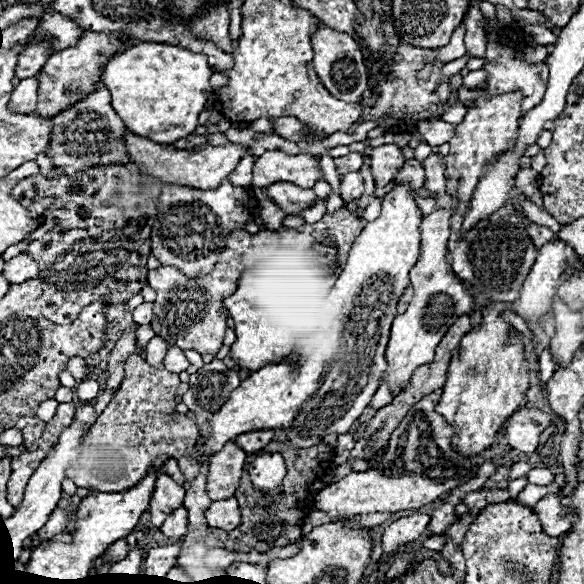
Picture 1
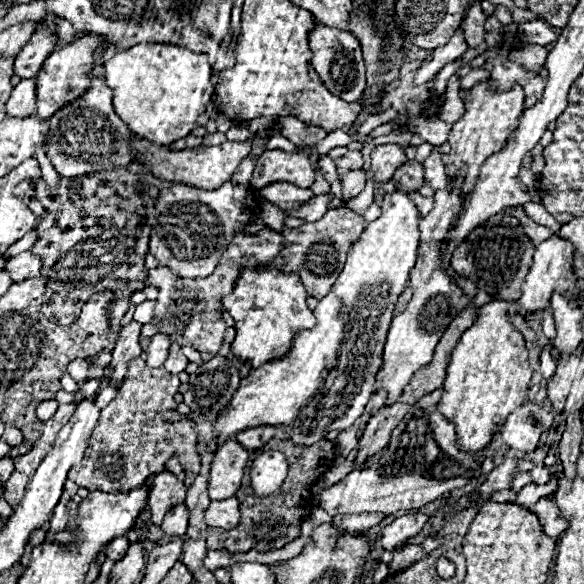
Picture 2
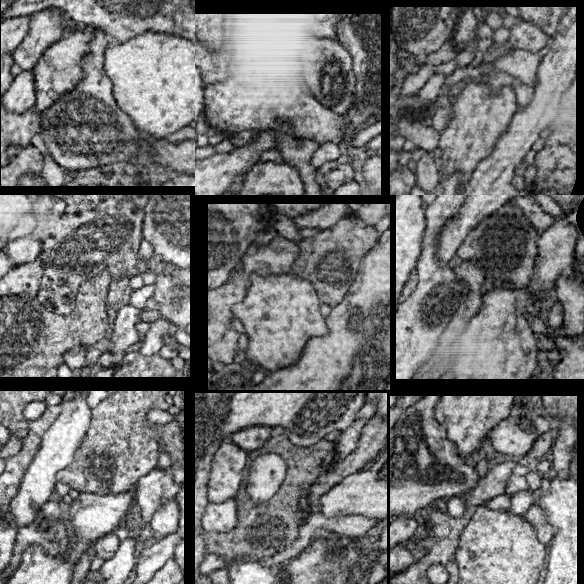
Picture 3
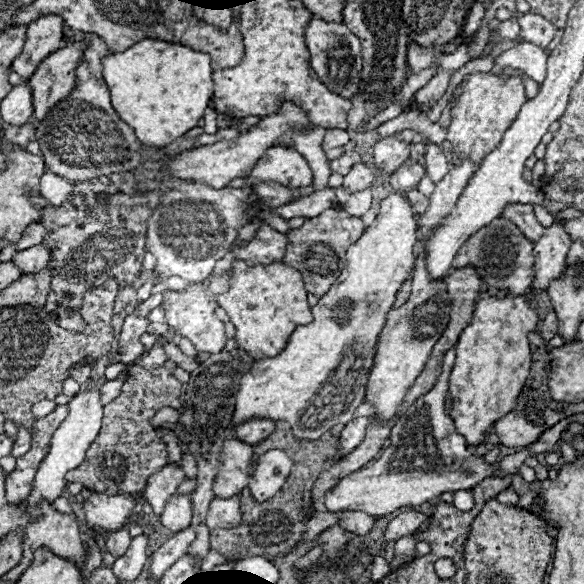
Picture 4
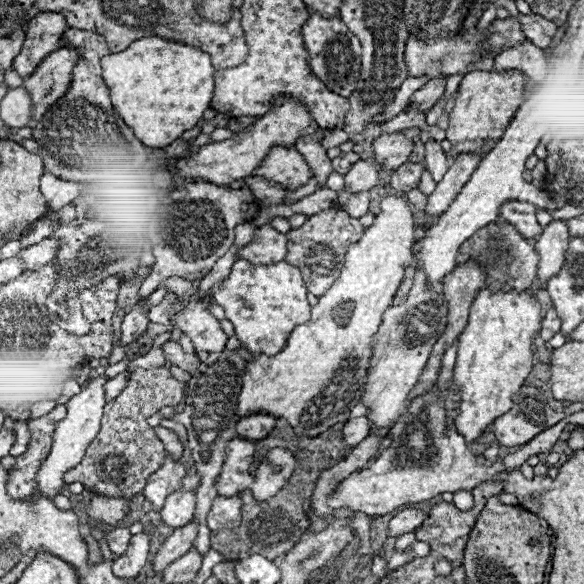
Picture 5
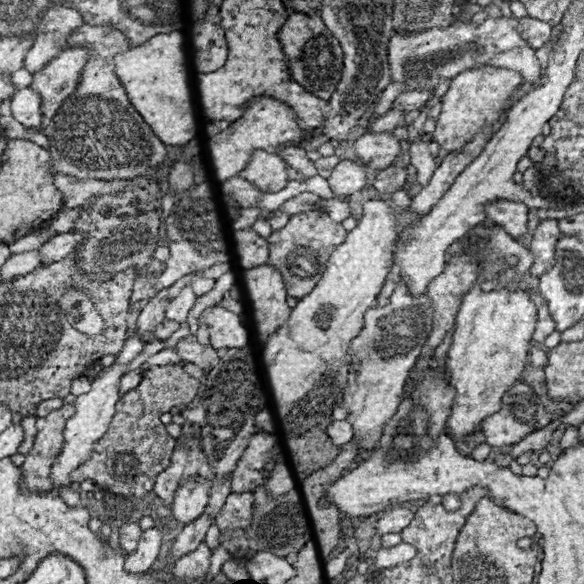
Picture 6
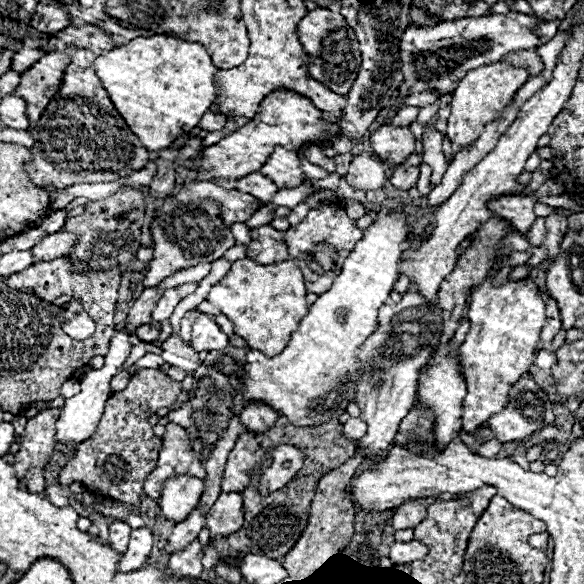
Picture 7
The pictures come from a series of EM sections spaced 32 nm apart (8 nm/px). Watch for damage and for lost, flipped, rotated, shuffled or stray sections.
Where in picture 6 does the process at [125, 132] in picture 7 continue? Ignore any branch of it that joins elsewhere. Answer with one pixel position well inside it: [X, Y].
[97, 136]

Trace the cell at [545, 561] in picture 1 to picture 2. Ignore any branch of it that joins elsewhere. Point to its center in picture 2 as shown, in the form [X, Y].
[508, 555]

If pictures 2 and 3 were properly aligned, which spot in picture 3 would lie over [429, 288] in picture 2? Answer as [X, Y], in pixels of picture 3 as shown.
[435, 277]

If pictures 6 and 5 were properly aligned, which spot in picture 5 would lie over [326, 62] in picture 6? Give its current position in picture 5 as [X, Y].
[345, 59]

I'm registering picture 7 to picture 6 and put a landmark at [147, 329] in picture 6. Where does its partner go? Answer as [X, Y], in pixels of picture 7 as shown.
[133, 332]

